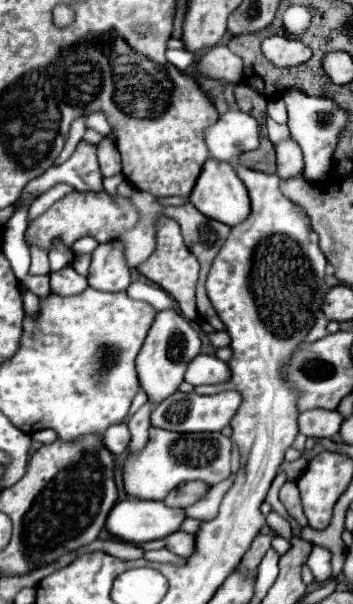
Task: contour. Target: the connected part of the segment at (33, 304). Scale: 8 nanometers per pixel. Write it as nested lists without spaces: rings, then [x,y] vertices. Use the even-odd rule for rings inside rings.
[[[31,291],[23,295],[23,311],[27,317],[35,317],[39,313],[39,297],[33,295]]]

